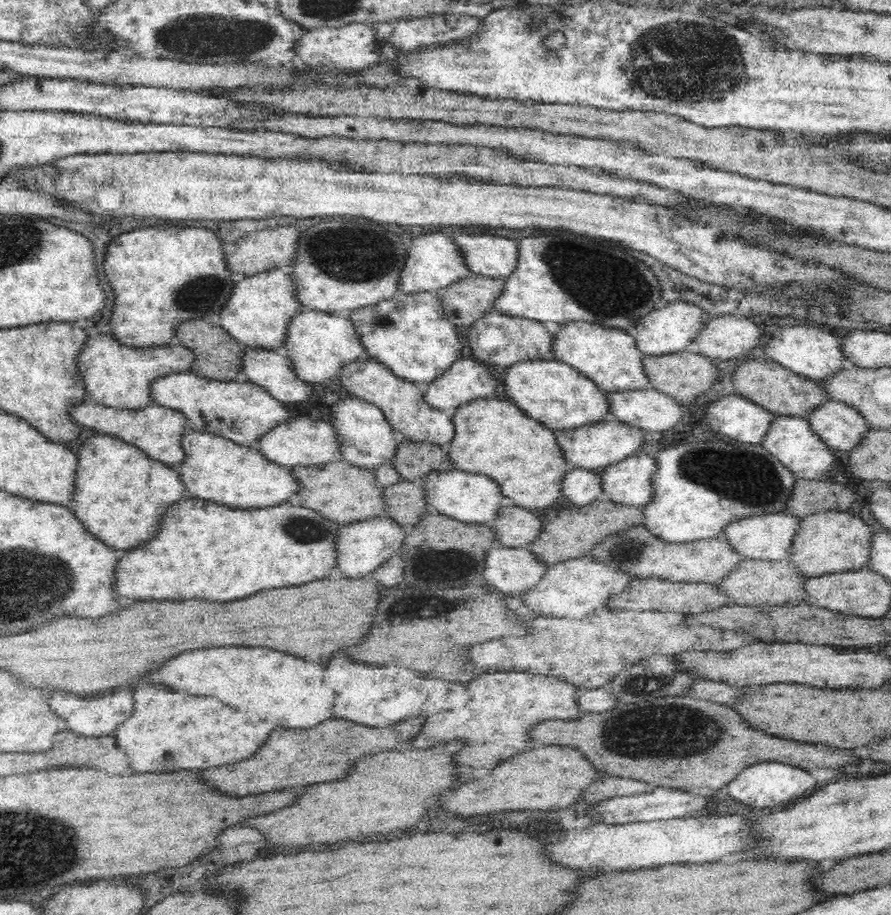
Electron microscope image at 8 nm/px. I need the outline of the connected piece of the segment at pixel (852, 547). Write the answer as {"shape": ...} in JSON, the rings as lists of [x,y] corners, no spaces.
{"shape":[[[822,510],[804,516],[794,532],[788,559],[805,578],[822,576],[834,572],[860,570],[868,564],[870,554],[870,525],[848,511]]]}

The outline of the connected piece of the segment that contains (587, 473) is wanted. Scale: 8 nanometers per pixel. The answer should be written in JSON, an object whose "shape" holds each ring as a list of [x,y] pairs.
{"shape":[[[576,468],[567,471],[562,478],[562,496],[566,496],[571,504],[586,506],[599,498],[603,498],[600,472]]]}

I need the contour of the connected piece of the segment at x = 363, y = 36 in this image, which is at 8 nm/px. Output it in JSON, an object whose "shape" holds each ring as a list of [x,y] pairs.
{"shape":[[[377,20],[374,22],[352,22],[342,24],[338,28],[320,26],[320,28],[303,28],[298,38],[297,59],[309,68],[326,66],[331,70],[345,68],[345,70],[359,70],[378,63],[394,63],[397,58],[397,48],[379,38],[377,34]]]}

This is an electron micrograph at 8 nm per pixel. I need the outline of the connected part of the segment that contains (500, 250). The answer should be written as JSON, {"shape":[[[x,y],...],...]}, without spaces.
{"shape":[[[458,234],[453,241],[474,275],[504,281],[514,272],[518,262],[518,240],[487,234]]]}

